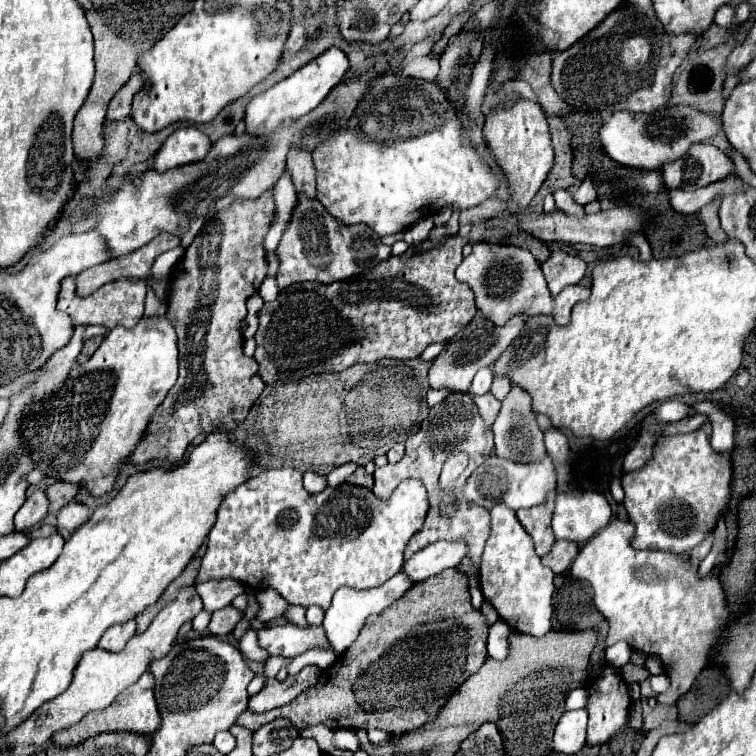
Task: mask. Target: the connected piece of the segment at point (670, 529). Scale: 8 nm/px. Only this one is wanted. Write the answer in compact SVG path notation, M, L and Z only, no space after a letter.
M705 431L661 437L653 457L637 471L623 475L625 509L635 525L631 545L635 549L657 549L685 555L695 549L727 509L731 497L731 453L717 453Z

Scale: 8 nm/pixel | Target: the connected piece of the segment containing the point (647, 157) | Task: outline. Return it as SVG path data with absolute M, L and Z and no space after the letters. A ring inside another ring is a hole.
M663 107L657 113L627 113L617 111L611 119L603 121L599 129L599 141L609 159L619 165L635 169L661 169L665 163L685 155L695 141L709 143L721 129L719 117L697 113L689 107Z

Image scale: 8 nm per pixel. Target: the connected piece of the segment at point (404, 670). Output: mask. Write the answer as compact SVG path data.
M445 569L435 577L415 583L413 589L389 605L389 609L367 617L355 643L335 661L335 665L321 671L317 685L305 689L305 693L281 709L261 715L251 715L245 711L237 719L237 725L257 731L267 723L285 717L299 731L313 725L327 725L329 729L381 729L391 735L403 735L435 719L437 711L451 697L453 689L457 689L469 675L479 671L487 657L485 641L489 627L485 617L471 607L469 585L465 581L467 579L457 573L457 569Z

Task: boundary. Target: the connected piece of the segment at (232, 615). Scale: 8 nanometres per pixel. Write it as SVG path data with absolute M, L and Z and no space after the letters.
M233 605L223 607L219 611L215 611L211 615L211 623L209 623L209 633L215 637L225 637L233 631L235 623L241 619L241 611L237 611Z

